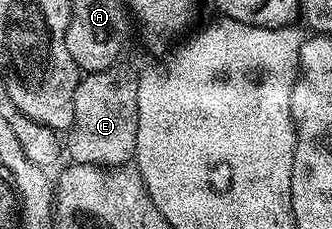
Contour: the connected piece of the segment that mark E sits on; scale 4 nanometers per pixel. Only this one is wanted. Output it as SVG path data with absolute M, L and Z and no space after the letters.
M111 68L86 74L74 93L74 125L69 131L68 154L83 166L125 166L134 157L138 127L138 80L126 70Z

